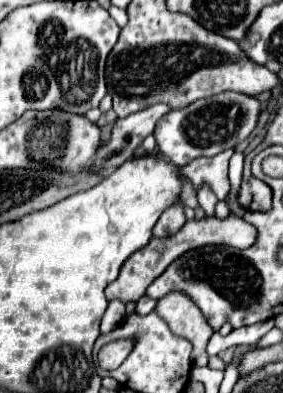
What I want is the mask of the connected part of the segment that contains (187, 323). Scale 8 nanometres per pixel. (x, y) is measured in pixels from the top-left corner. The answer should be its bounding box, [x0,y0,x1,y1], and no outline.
[156,292,214,366]

